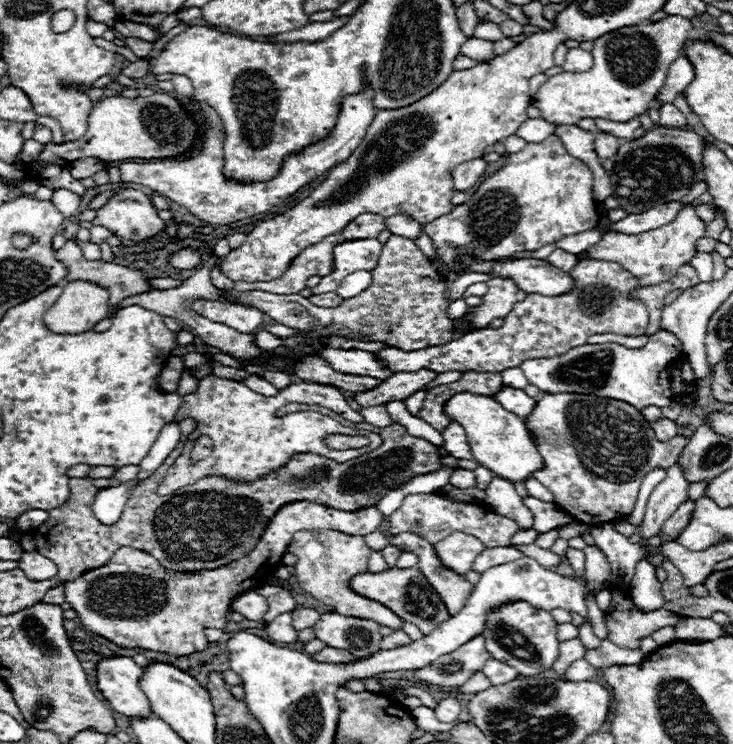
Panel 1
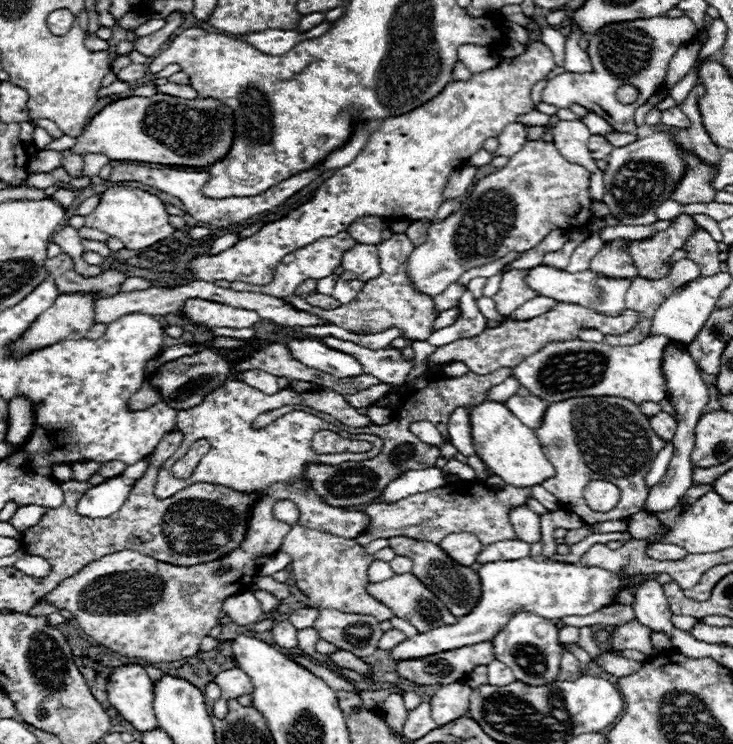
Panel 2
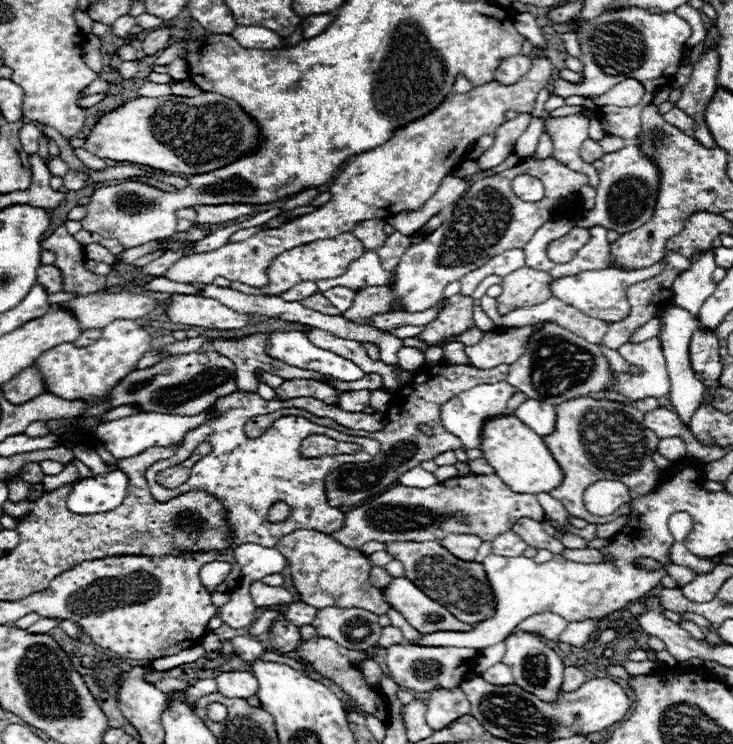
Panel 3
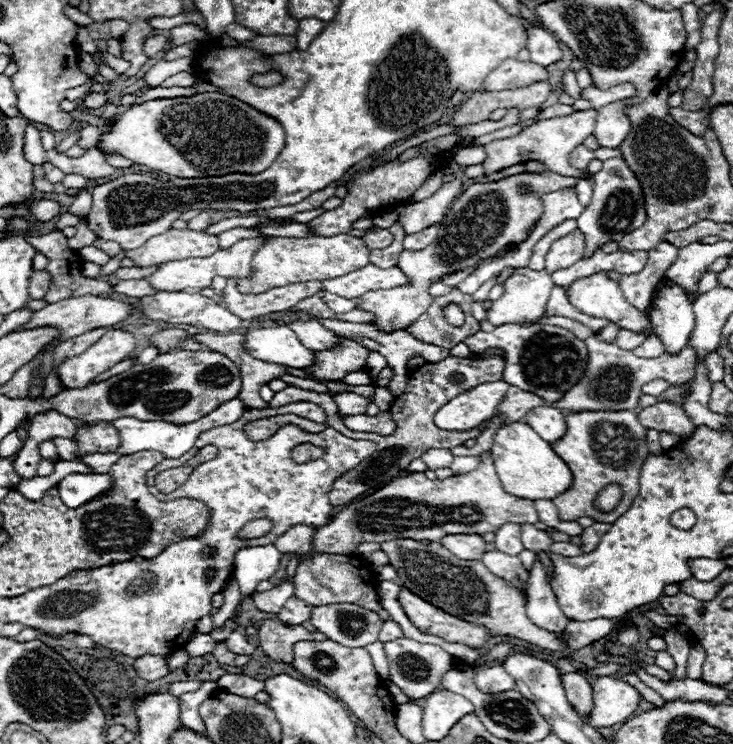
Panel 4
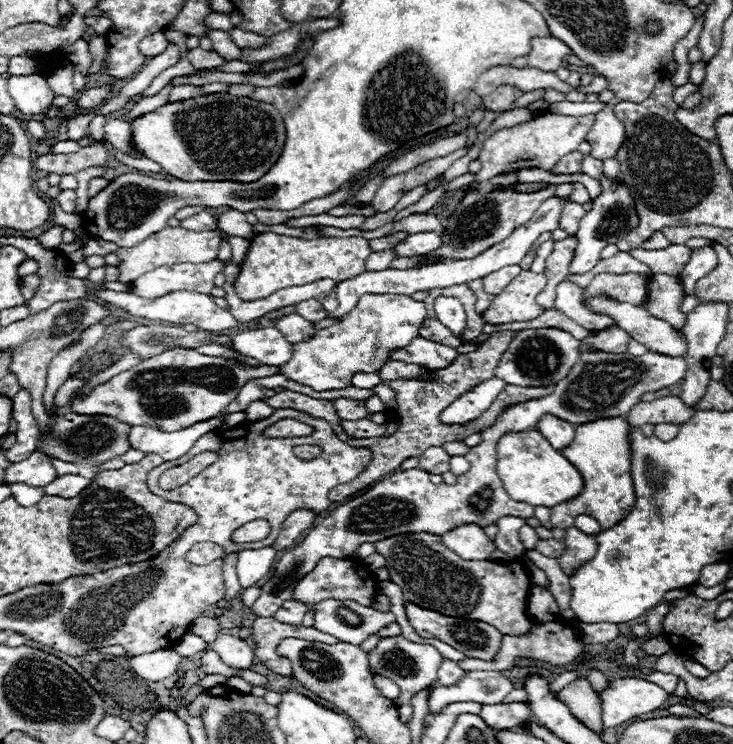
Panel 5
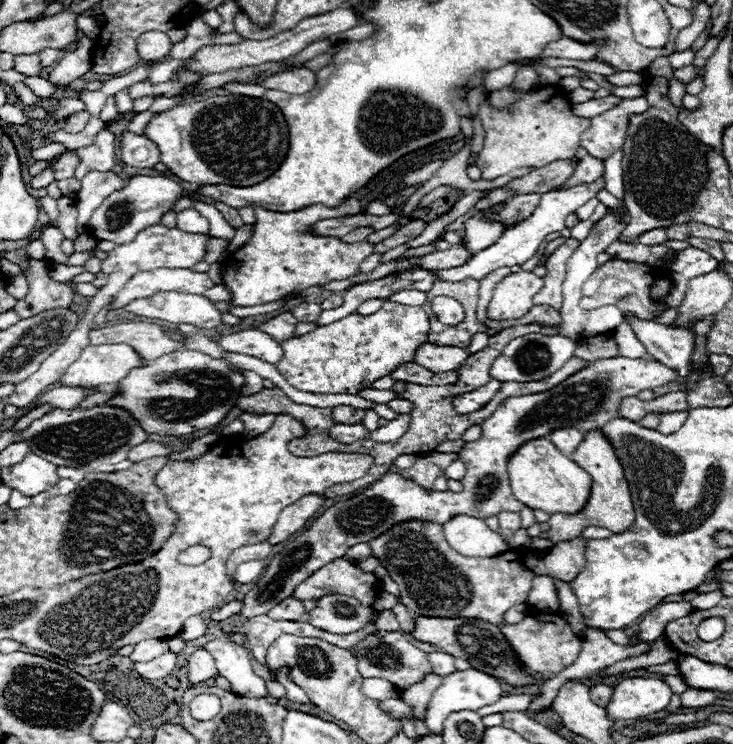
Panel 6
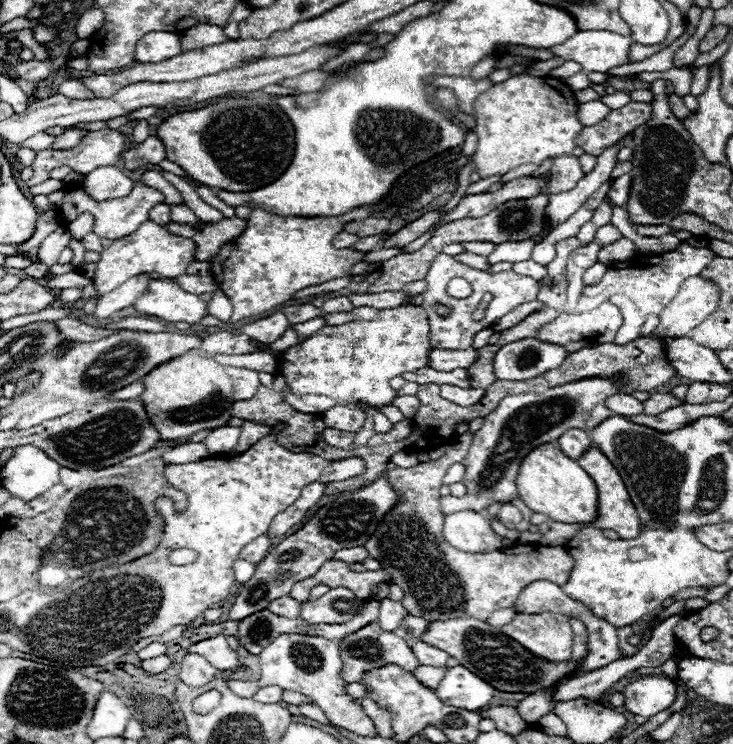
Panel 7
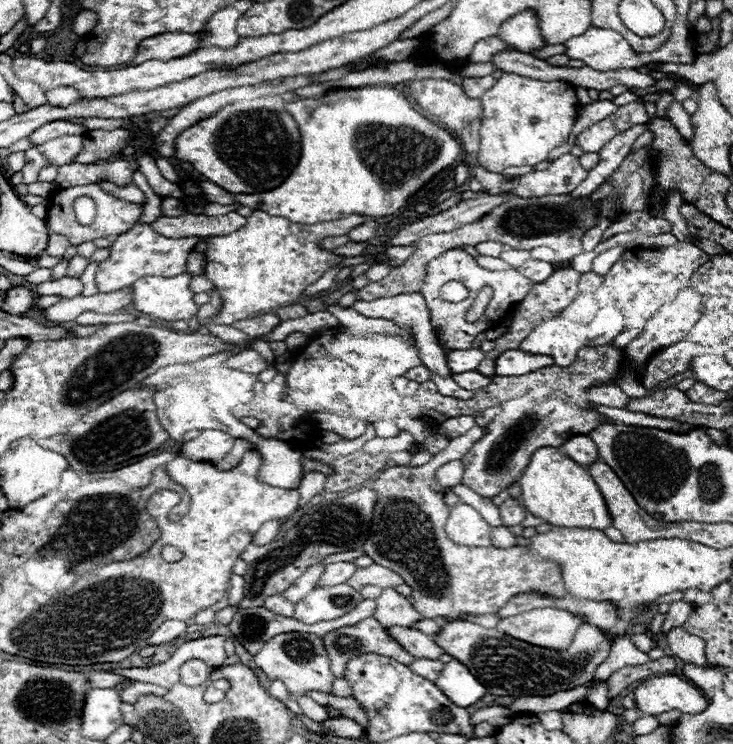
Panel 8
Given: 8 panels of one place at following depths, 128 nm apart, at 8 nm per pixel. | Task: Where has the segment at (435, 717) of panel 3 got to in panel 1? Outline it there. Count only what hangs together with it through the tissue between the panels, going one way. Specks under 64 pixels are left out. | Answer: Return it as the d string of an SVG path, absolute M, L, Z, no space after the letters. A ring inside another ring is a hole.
M446 698L440 702L440 706L436 708L436 718L440 722L454 722L460 714L460 704L454 698Z

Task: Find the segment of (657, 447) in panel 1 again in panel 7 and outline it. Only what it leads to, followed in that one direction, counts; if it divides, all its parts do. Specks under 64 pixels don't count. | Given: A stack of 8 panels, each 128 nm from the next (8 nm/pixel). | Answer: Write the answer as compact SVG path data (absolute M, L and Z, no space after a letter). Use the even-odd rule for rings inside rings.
M590 446L584 456L578 458L578 464L592 476L592 480L596 482L596 488L598 488L598 518L594 522L590 522L588 526L594 526L594 528L610 528L614 532L618 532L620 538L636 538L638 532L640 532L640 520L638 520L638 512L628 496L628 490L618 474L618 470L614 468L614 464L596 448L596 446ZM552 522L550 524L550 530L544 534L544 544L550 544L550 546L564 546L568 544L570 538L574 538L576 534L576 526L572 524L564 524L564 522Z

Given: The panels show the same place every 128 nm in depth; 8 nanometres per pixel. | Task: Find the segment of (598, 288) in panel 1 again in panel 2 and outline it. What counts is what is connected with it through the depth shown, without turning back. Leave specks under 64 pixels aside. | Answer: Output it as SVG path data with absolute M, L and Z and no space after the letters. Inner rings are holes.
M614 240L608 248L598 252L588 266L592 272L602 274L606 278L634 278L638 270L632 266L630 256L626 254L626 246L622 240ZM558 302L552 310L540 314L532 320L506 318L500 326L486 328L482 334L478 334L474 338L464 338L464 340L456 340L452 344L440 346L426 358L426 364L442 366L442 364L450 364L450 362L464 362L470 368L470 372L474 372L474 374L490 374L498 368L514 368L524 358L542 350L548 342L576 340L582 328L594 328L594 330L600 330L602 334L620 336L620 334L630 332L638 324L638 320L640 320L640 314L636 310L624 310L620 316L604 316L604 314L584 308L580 304ZM332 336L322 338L322 342L330 348L336 348L340 352L348 352L350 356L356 356L356 360L360 360L360 364L364 364L366 374L372 374L386 384L402 386L402 382L406 380L406 376L414 368L414 360L404 360L402 352L396 350L396 348L368 350L368 348L362 348L354 342L338 340L338 338L332 338Z

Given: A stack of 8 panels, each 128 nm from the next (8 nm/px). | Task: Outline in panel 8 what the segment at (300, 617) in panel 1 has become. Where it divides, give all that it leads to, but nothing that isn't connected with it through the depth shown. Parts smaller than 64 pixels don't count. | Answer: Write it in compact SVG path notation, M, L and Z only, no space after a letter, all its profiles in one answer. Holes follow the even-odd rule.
M270 596L270 598L264 602L264 608L268 608L268 610L274 612L274 614L286 616L286 618L290 618L290 616L294 614L294 604L288 602L284 596Z

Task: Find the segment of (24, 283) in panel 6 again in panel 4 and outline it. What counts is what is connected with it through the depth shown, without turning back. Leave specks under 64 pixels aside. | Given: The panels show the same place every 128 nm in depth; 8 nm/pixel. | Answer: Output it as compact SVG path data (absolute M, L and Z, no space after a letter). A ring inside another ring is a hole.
M34 270L32 272L32 280L30 280L30 288L28 294L32 300L40 300L46 296L50 286L50 274L46 270Z

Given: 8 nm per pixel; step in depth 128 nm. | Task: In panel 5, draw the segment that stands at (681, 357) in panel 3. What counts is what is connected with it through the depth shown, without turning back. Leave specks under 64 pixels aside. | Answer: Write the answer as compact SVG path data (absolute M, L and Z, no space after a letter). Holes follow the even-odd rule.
M666 274L652 276L652 280L648 282L646 310L652 316L658 316L660 320L668 322L678 332L686 324L686 314L680 310L682 302L684 302L684 286L680 278Z

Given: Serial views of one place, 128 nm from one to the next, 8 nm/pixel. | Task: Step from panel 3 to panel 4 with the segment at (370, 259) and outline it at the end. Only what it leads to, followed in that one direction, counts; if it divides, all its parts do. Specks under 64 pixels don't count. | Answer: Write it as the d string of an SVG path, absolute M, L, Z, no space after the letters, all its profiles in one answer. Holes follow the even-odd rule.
M366 264L360 270L354 270L346 276L334 278L334 280L324 280L322 286L326 292L334 292L344 298L360 298L362 294L370 290L388 290L406 284L404 272L400 272L398 266L394 268L378 268L374 264Z

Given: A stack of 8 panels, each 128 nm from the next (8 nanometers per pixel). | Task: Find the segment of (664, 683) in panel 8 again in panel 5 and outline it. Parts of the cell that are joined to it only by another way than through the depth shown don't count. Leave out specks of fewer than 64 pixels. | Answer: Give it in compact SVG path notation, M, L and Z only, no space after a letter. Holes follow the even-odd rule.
M620 678L600 692L604 728L620 726L640 714L652 712L664 704L668 694L652 682L640 678Z

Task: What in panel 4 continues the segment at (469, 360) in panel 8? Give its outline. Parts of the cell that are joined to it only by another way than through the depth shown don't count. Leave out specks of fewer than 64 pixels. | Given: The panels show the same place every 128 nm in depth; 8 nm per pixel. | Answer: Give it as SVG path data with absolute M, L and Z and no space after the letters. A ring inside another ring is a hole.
M312 318L312 320L318 320L320 324L324 324L328 330L332 330L336 336L342 336L342 338L348 338L348 340L354 340L358 344L362 344L364 348L368 350L376 350L380 352L384 358L386 358L386 364L388 368L392 368L394 376L387 388L395 395L400 395L406 388L408 380L408 372L406 372L406 362L408 358L412 356L422 356L424 360L428 362L440 362L444 358L450 356L450 350L446 348L440 348L440 346L434 346L434 344L424 344L420 340L416 340L414 336L410 336L406 330L394 330L394 332L382 332L378 330L376 326L372 324L356 324L356 322L342 322L342 320L324 320L324 318Z

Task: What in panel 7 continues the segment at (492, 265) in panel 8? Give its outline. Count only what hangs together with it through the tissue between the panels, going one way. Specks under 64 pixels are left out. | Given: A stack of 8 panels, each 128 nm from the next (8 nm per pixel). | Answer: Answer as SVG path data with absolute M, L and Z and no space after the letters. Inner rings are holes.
M460 252L460 254L456 254L456 260L462 260L464 264L470 264L470 266L480 268L480 270L488 270L486 258L478 256L478 254L472 254L472 252Z

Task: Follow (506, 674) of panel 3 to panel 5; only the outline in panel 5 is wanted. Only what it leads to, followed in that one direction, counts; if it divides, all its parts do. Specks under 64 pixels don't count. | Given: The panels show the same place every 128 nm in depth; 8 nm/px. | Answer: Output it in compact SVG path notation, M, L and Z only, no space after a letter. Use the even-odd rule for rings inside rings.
M468 672L460 684L452 688L436 686L428 698L428 708L432 712L452 704L452 702L478 702L478 704L498 704L506 698L508 692L514 690L512 680L508 680L502 672Z

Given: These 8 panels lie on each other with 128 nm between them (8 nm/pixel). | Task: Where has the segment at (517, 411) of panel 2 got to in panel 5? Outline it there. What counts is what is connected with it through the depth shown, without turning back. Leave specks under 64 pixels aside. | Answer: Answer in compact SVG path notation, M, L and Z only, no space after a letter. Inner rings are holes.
M544 414L538 422L536 428L556 450L562 450L564 446L568 446L568 442L572 442L574 438L574 426L566 420L560 420L552 414Z

